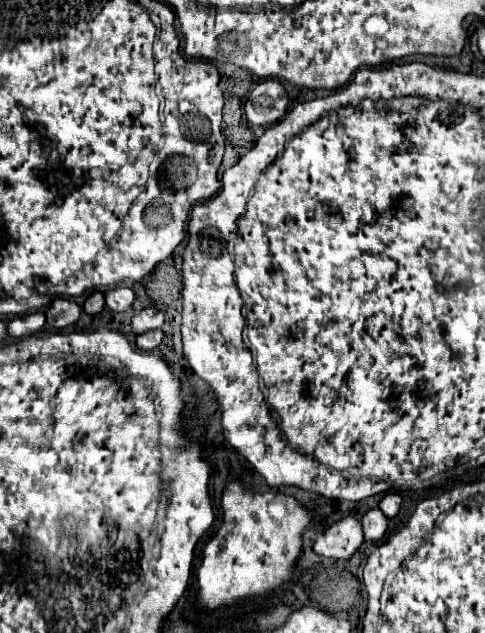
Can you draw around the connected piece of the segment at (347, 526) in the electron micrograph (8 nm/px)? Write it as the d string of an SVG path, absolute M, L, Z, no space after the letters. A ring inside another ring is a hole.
M344 518L324 530L314 540L312 550L324 558L350 558L362 542L362 524L356 518Z

